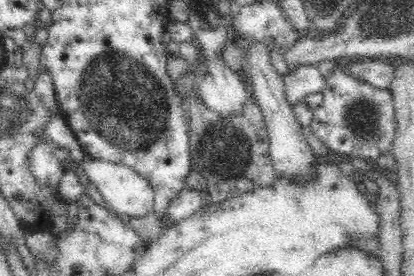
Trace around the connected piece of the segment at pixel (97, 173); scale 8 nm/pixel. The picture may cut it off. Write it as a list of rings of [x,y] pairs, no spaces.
[[[87,156],[81,162],[80,168],[83,170],[82,176],[86,181],[95,185],[103,200],[110,204],[119,215],[125,215],[129,218],[140,217],[154,210],[154,189],[145,177],[135,172],[131,167],[125,166],[122,162],[105,162]]]

